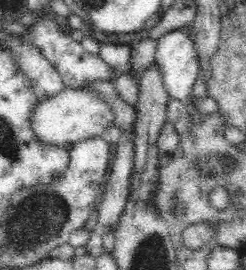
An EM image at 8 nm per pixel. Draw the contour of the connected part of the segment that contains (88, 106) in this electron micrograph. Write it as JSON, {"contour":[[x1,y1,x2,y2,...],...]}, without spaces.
{"contour":[[66,85,58,93,38,97,32,103,32,109,28,109,28,129,32,132,32,139,50,148,66,149,84,138,96,137,102,134,108,121,113,121,110,108,92,96,92,92]]}

